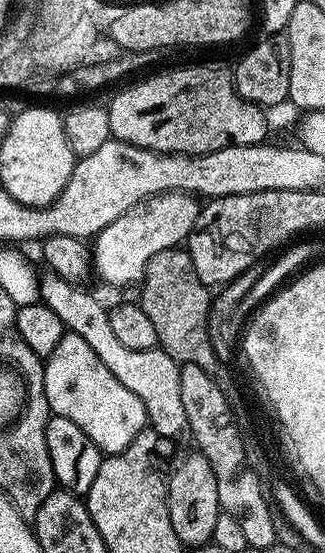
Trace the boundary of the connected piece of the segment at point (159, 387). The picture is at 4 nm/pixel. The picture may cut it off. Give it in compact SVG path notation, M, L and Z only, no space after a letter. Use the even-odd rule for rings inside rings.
M55 268L48 269L44 278L38 279L38 301L48 306L61 320L61 324L70 333L81 336L93 352L101 359L101 364L145 404L145 416L147 426L154 430L160 439L175 437L179 429L182 431L187 422L185 416L185 403L181 400L181 366L173 356L169 356L158 345L153 348L125 348L121 340L117 340L113 330L109 328L108 307L102 306L93 295L79 286L74 286L67 278L59 275L60 271Z

